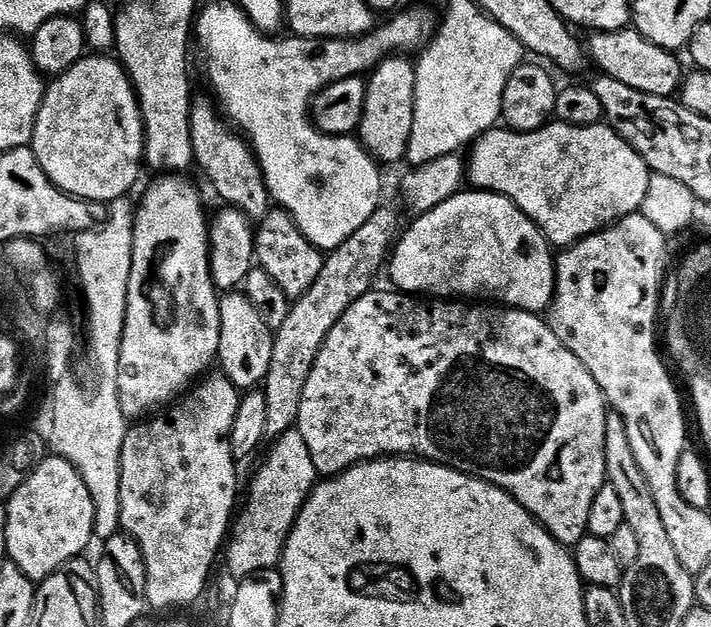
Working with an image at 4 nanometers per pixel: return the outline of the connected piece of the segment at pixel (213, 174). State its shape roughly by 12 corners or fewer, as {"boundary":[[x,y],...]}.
{"boundary":[[211,99],[192,105],[194,164],[229,208],[274,207],[256,154]]}

